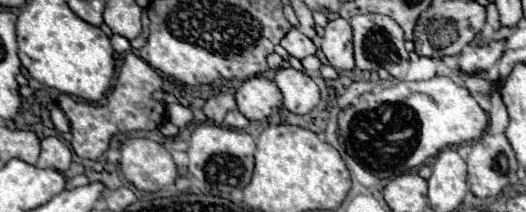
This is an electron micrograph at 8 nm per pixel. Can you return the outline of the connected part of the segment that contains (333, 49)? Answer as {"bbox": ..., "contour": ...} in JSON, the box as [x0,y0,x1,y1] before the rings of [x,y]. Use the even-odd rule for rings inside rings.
{"bbox":[321,19,353,69],"contour":[[[333,19],[325,27],[321,49],[327,61],[335,69],[353,69],[353,43],[351,43],[351,25],[345,19]]]}

